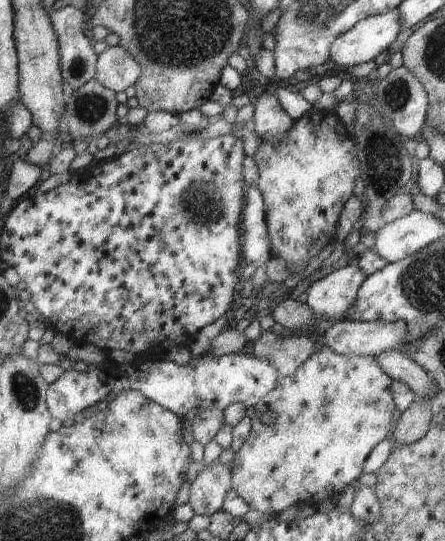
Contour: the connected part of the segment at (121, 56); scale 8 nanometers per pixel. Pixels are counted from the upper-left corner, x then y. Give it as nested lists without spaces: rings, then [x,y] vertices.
[[[110,46],[98,61],[98,77],[102,83],[122,93],[136,86],[142,77],[142,64],[124,46]]]

